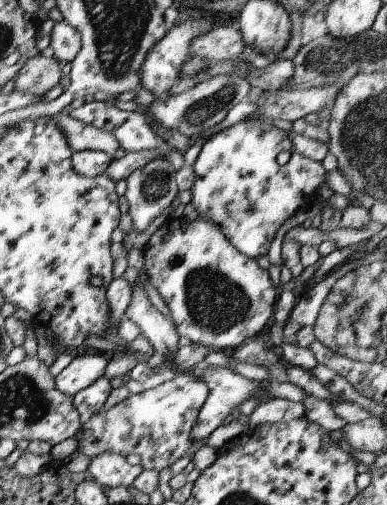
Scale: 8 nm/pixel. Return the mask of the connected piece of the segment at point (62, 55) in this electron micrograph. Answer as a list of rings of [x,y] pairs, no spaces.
[[[55,22],[51,30],[51,44],[49,44],[49,56],[55,58],[61,66],[71,64],[77,52],[81,50],[81,34],[69,26],[67,22]]]

